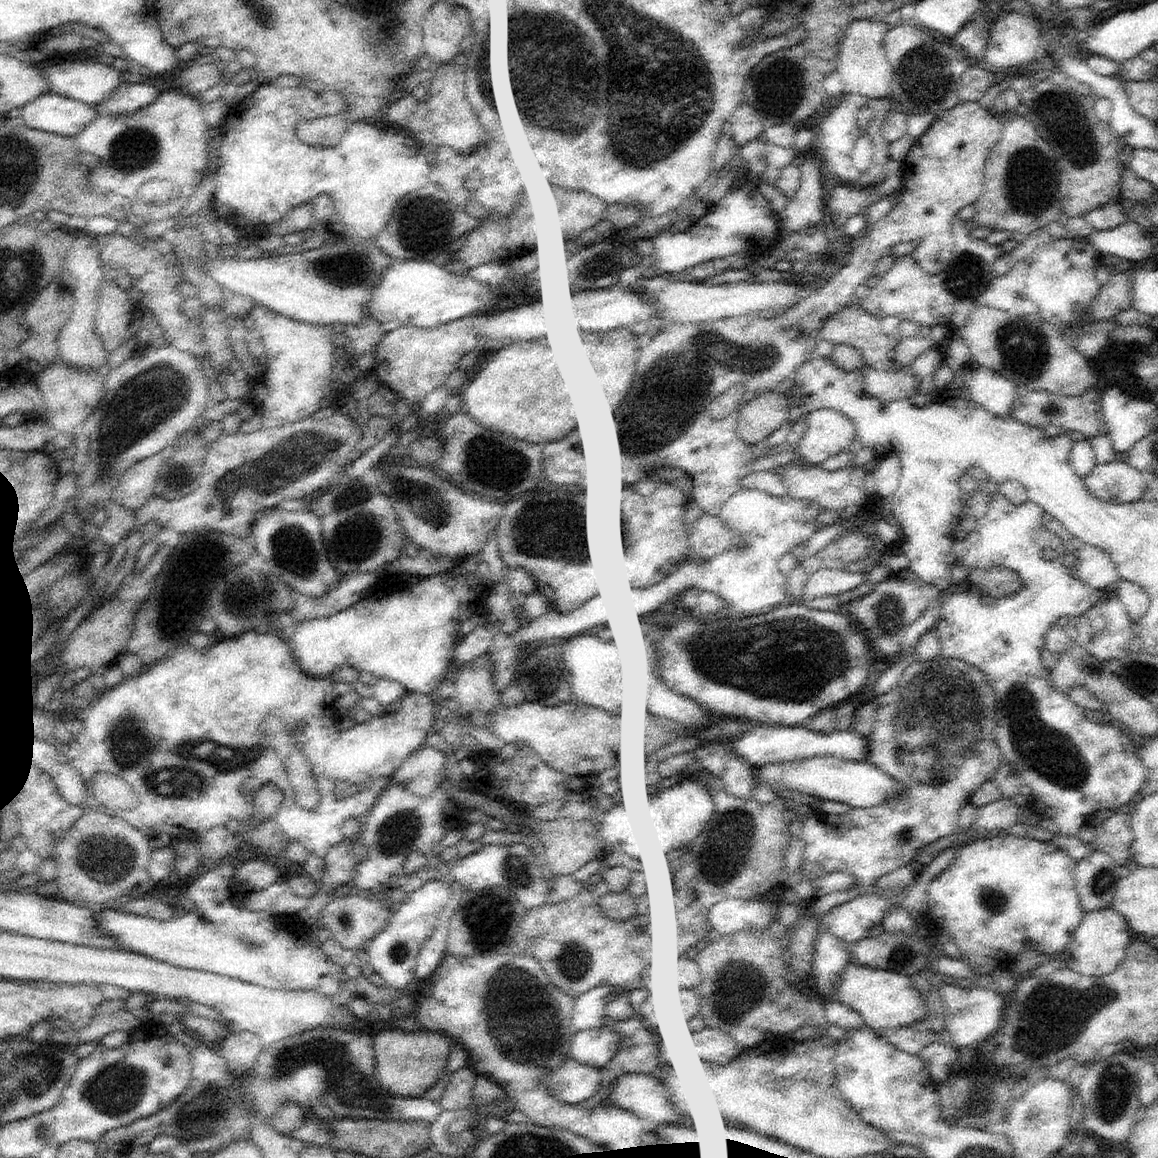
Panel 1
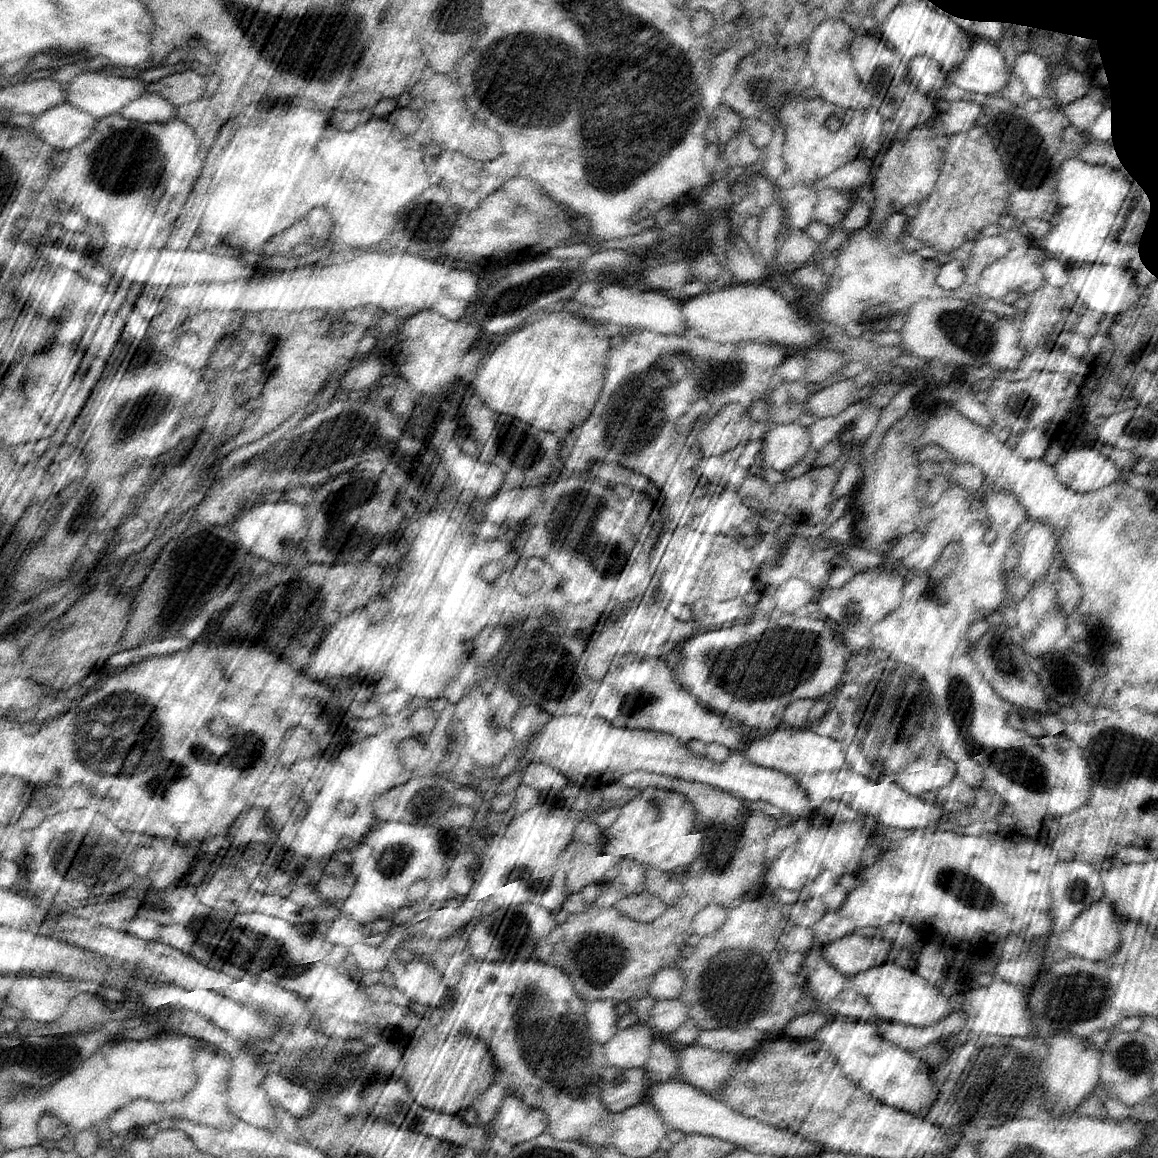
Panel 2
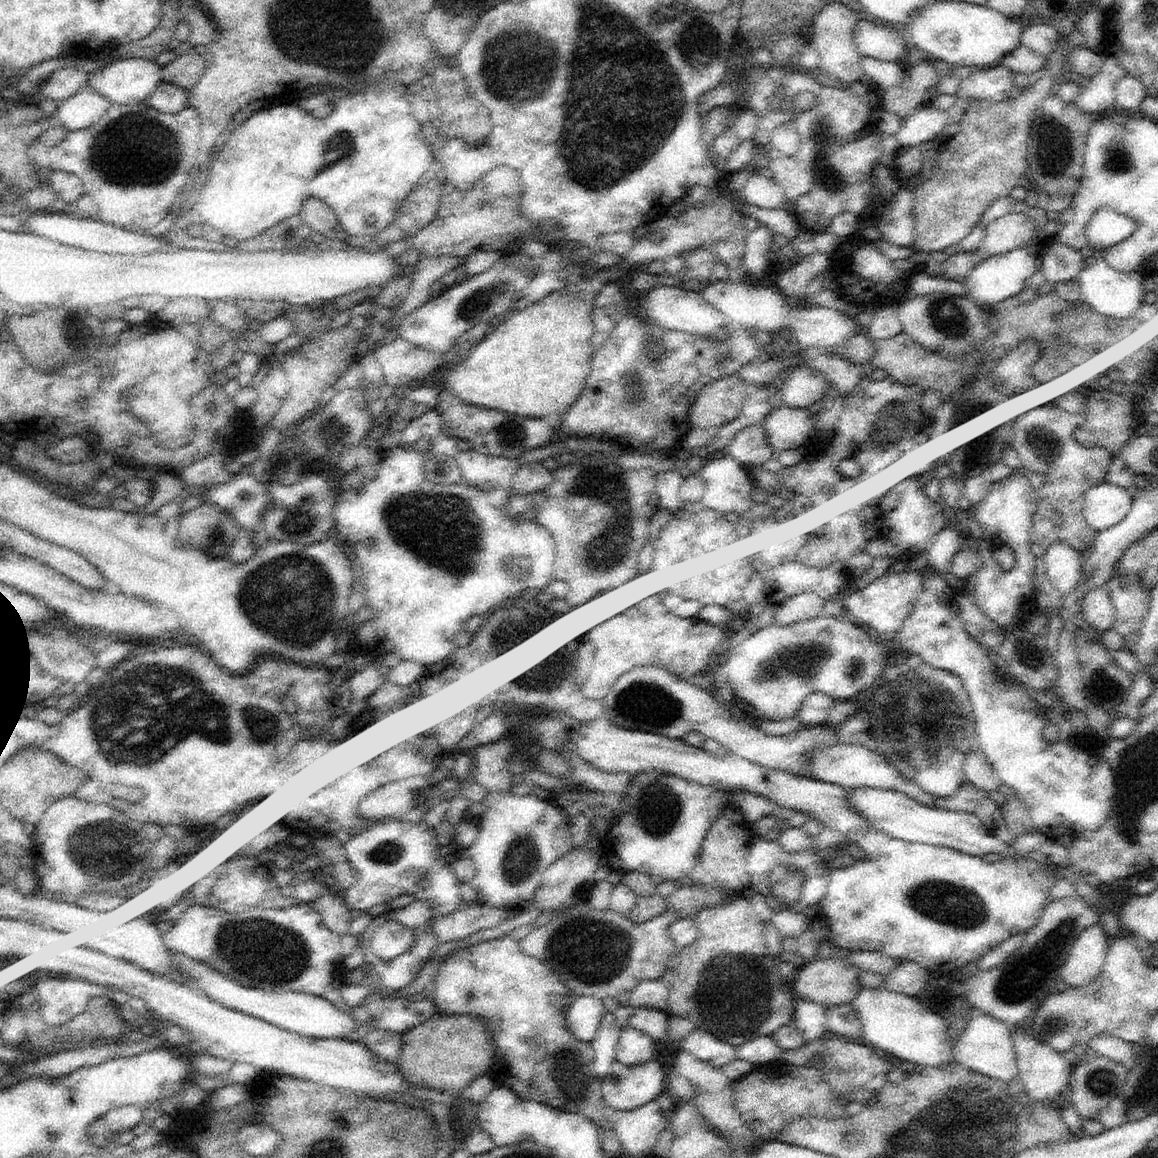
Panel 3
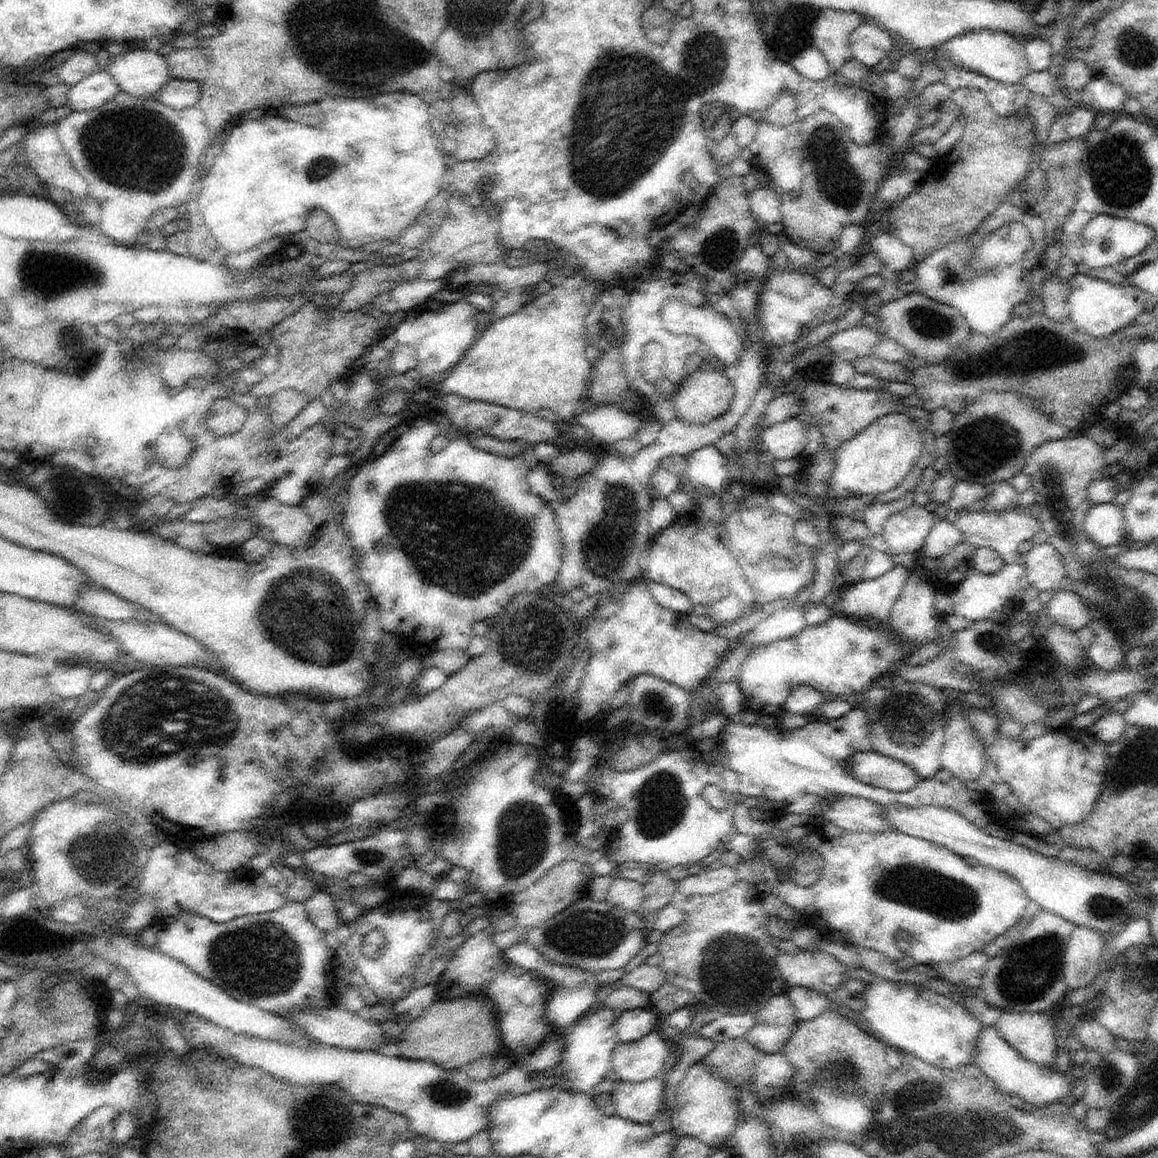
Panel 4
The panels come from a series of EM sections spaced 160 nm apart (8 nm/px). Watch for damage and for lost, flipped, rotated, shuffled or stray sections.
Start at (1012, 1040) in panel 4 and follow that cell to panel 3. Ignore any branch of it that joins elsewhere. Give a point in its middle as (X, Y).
(1045, 1074)

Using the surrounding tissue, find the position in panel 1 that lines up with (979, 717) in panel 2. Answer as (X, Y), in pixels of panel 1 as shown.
(1036, 709)

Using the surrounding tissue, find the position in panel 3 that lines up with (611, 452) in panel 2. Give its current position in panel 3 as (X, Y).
(608, 434)

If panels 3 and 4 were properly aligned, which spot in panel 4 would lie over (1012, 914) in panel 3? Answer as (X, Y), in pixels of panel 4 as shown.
(1011, 910)

